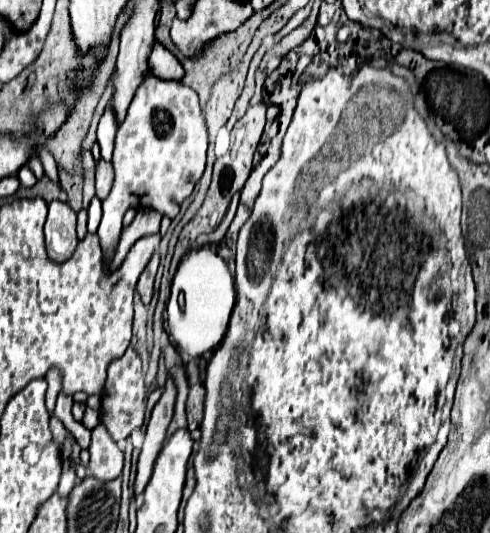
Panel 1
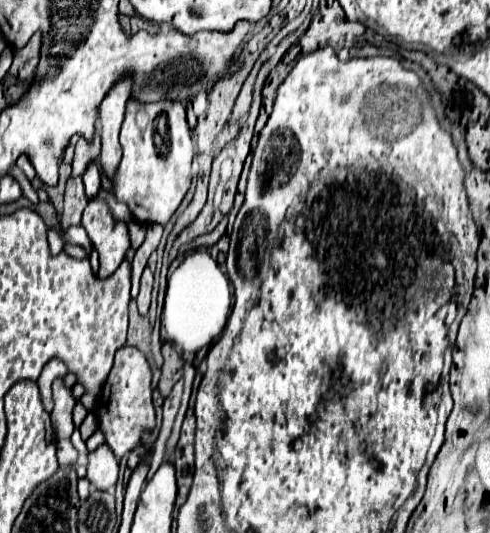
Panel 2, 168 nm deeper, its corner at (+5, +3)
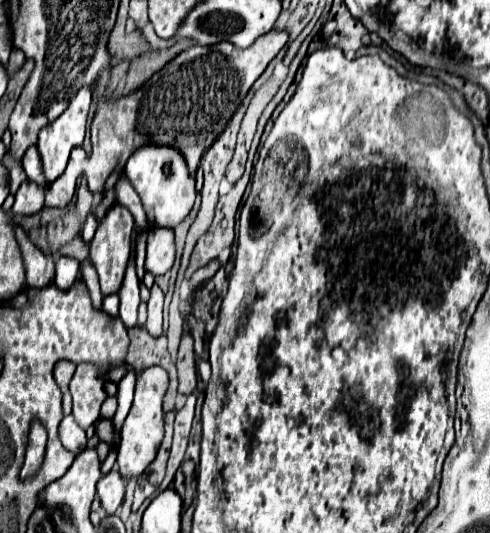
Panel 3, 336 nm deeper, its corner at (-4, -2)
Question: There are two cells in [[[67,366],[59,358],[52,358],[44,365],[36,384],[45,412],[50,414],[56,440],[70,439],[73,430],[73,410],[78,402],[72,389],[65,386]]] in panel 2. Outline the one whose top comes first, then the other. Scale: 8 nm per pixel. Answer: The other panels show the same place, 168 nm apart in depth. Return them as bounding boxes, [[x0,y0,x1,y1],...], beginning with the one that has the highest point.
[[36,358,68,414],[50,378,78,440]]

